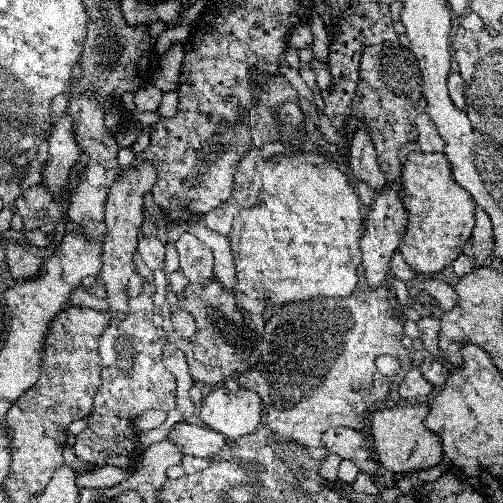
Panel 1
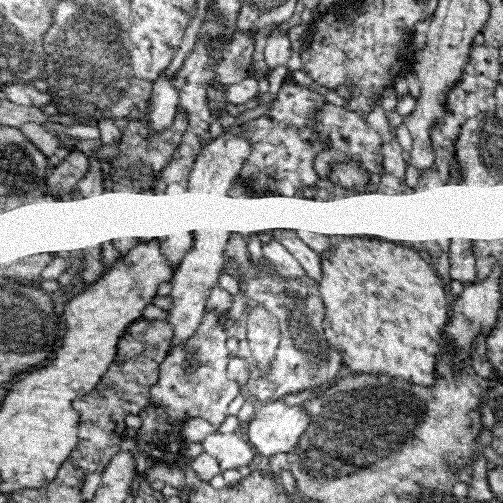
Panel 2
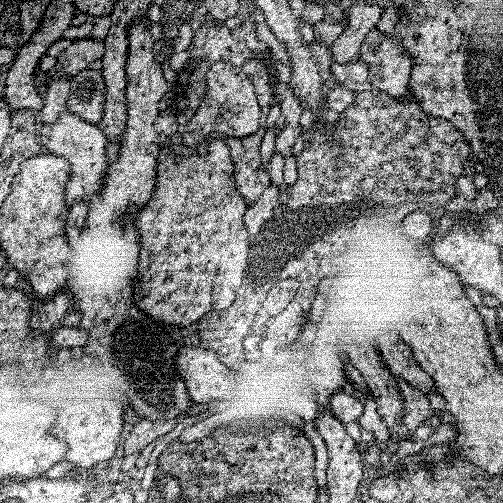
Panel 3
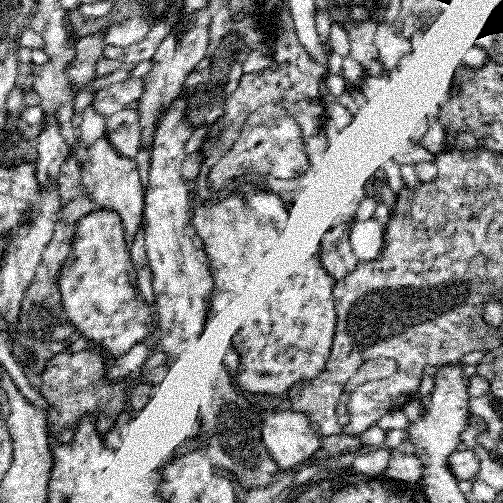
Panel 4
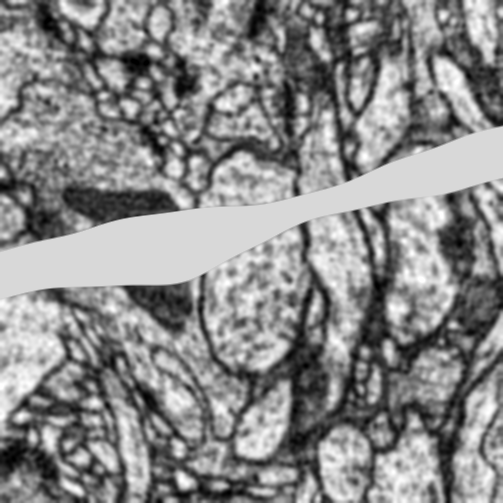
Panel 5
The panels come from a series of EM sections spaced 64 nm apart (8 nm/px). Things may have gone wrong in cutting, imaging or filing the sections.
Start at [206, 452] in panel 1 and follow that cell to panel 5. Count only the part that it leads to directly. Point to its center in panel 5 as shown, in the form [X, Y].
[106, 454]

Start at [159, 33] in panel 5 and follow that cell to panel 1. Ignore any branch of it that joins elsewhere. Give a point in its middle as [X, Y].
[168, 79]

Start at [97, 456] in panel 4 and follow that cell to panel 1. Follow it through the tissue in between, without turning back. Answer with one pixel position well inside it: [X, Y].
[477, 415]

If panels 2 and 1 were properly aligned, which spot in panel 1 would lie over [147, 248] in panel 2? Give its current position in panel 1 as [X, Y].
[67, 242]

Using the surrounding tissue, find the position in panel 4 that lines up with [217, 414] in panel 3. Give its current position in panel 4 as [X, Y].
[306, 481]

